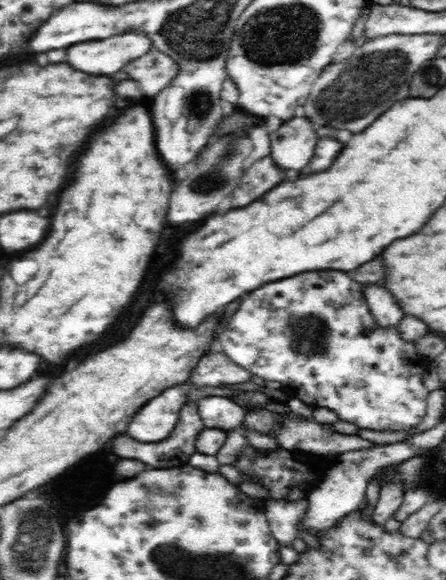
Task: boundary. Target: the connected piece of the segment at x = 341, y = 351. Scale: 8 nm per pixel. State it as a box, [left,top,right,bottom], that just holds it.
[217,271,429,431]

